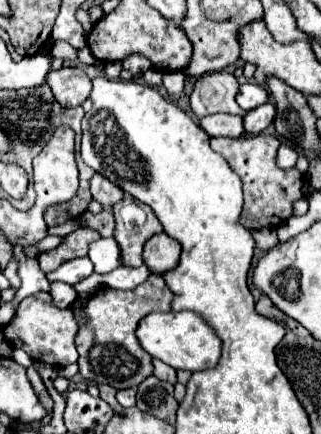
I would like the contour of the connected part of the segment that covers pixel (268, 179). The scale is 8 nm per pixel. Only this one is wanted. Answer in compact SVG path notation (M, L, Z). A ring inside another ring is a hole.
M259 134L259 136L243 136L243 138L215 137L210 144L216 144L219 152L227 164L239 174L243 180L243 194L245 194L245 208L241 214L241 224L249 230L257 230L261 226L279 226L285 222L293 212L293 202L301 198L301 186L305 176L293 170L279 170L275 166L275 154L279 148L279 140L275 136Z

